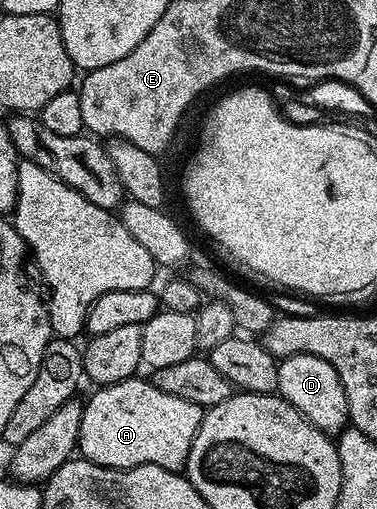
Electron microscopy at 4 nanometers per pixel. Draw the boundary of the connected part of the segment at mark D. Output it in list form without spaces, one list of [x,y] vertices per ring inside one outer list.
[[[297,353],[288,355],[278,361],[277,396],[287,401],[308,423],[321,433],[337,435],[350,425],[348,411],[348,395],[344,391],[344,383],[340,383],[340,375],[336,375],[336,367],[330,361],[320,359],[316,355]]]

